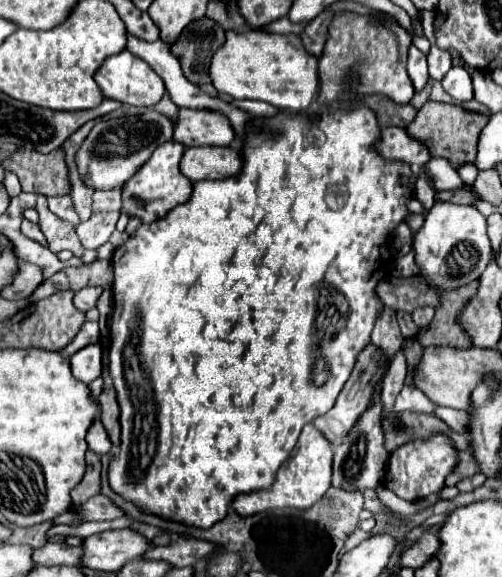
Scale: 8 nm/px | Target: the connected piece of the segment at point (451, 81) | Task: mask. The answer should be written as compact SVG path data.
M451 68L445 78L441 80L443 90L459 102L473 100L473 86L471 86L471 76L465 68Z

